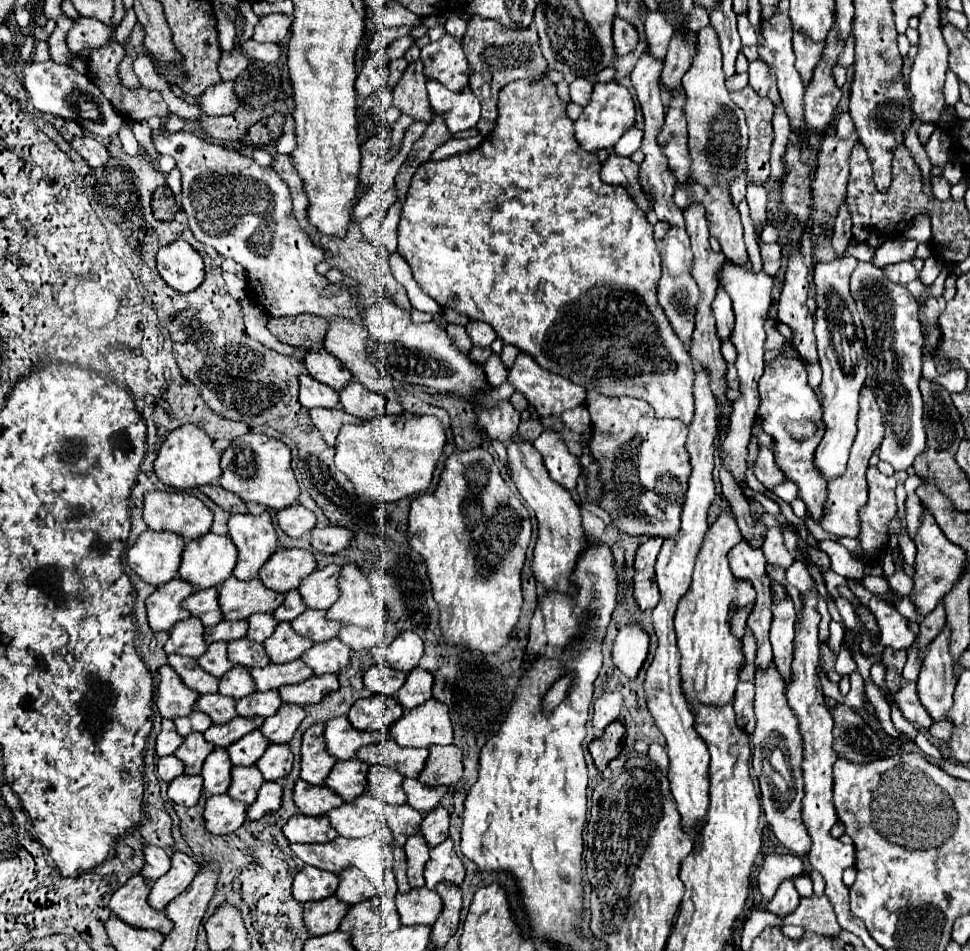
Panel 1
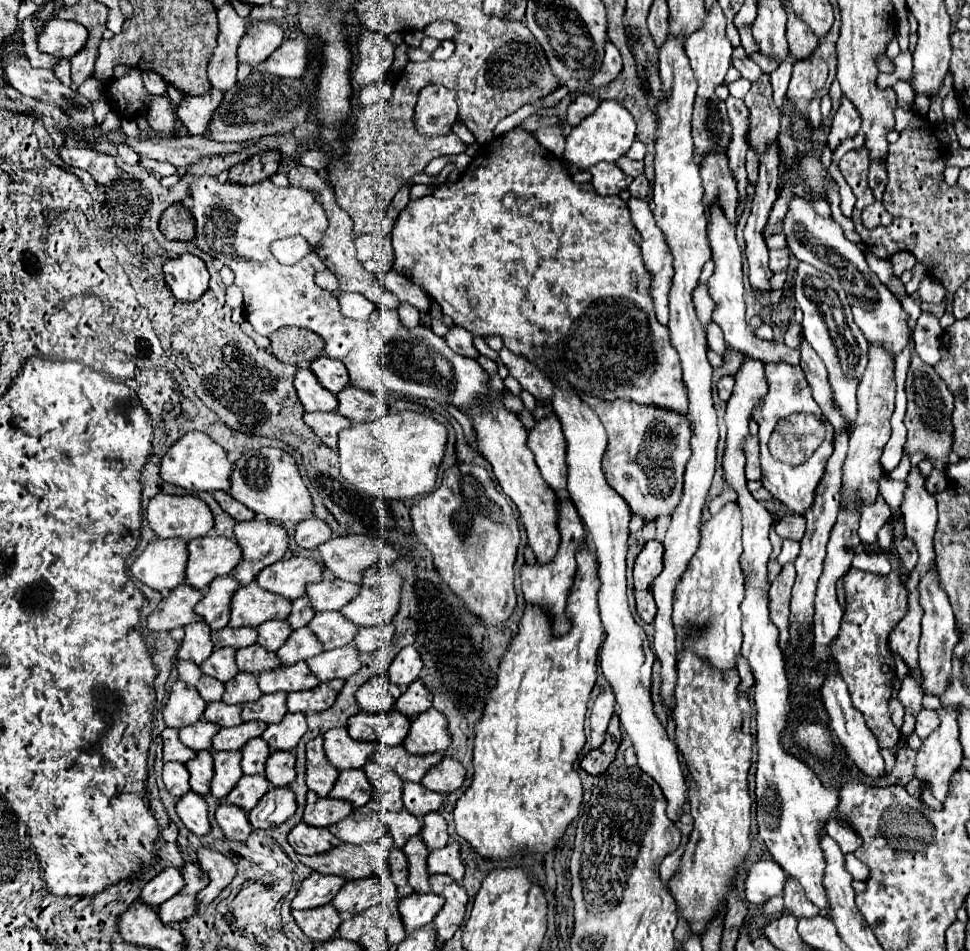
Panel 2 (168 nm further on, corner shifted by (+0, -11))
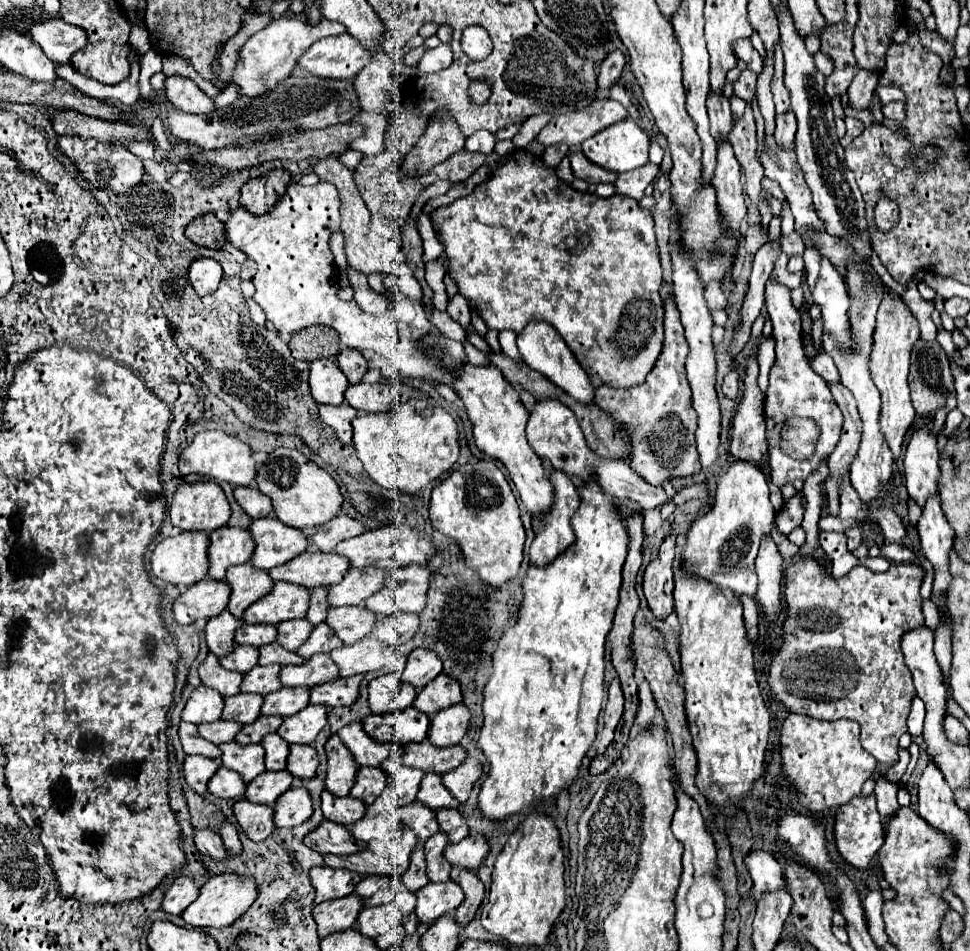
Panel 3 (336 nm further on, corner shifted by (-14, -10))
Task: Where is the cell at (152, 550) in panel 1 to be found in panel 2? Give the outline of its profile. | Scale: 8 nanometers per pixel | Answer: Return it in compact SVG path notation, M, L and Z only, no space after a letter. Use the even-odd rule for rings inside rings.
M181 538L153 540L131 566L131 574L149 588L163 592L185 582L187 542Z

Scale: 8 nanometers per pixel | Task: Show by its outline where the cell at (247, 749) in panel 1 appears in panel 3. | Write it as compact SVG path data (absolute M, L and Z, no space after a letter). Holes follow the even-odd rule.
M269 733L267 737L263 737L265 747L265 765L269 771L283 771L285 763L287 763L287 755L289 755L289 743L283 741L277 733Z

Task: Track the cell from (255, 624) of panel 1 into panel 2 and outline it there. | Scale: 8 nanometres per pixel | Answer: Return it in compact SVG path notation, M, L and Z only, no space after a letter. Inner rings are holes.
M269 620L269 622L263 622L261 626L257 626L257 644L263 646L265 650L269 652L275 652L283 646L283 642L289 638L291 630L289 630L289 624L285 620Z

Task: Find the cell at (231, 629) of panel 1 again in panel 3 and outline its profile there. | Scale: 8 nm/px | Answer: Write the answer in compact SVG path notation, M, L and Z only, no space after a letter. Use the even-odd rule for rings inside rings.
M243 625L235 633L235 641L239 645L261 647L261 645L273 643L275 639L277 639L277 627L275 625Z

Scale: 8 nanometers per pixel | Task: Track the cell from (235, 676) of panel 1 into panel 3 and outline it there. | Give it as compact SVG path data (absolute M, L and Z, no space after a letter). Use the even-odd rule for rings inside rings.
M281 665L253 667L247 675L243 675L241 691L243 693L259 693L259 695L269 695L273 691L279 691L283 687L279 681L279 671L281 671Z

